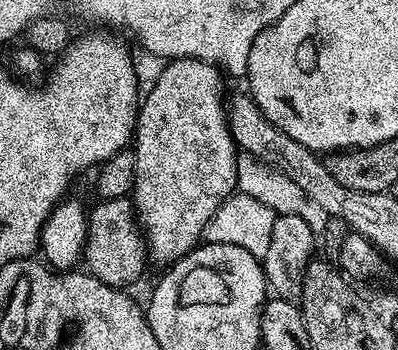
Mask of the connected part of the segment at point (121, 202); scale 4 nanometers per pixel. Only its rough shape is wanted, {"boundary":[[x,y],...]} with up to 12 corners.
{"boundary":[[130,197],[88,213],[84,269],[125,290],[148,246]]}

